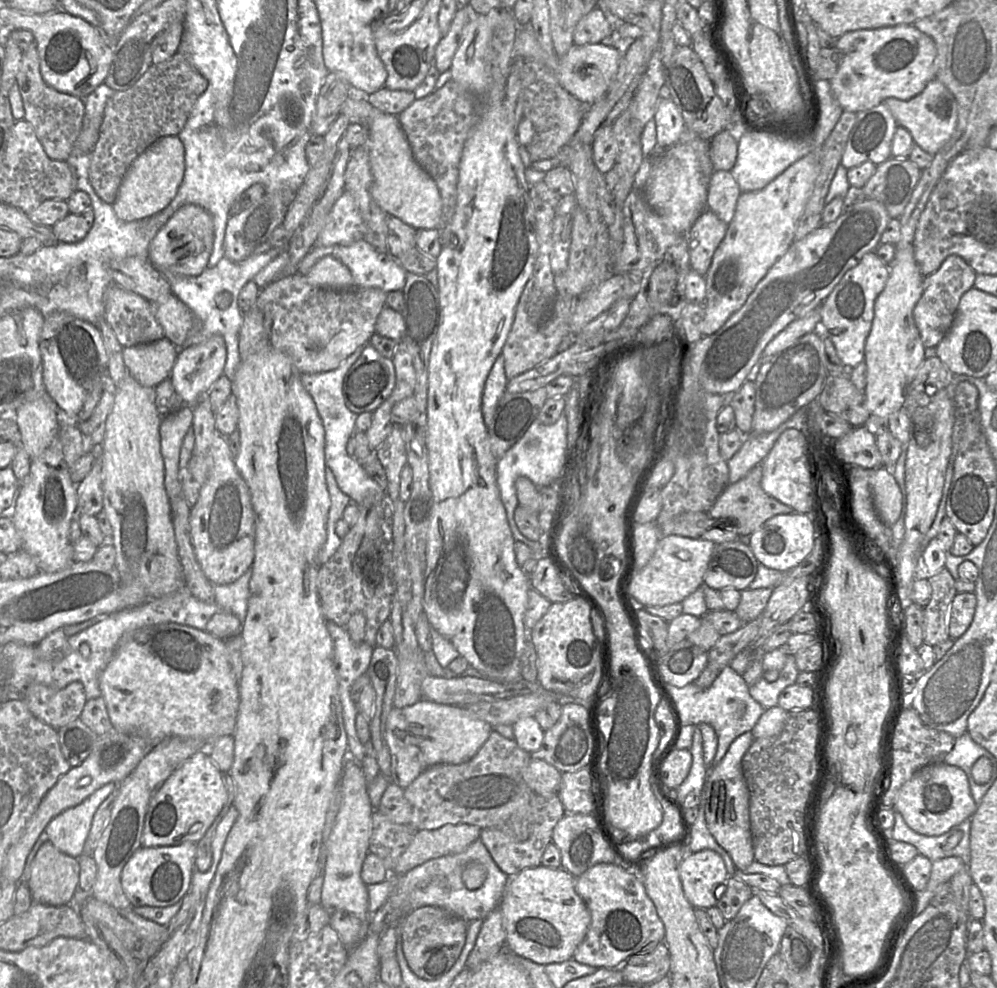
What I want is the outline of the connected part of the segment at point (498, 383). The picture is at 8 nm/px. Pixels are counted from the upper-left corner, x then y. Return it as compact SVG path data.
M500 354L487 377L482 395L482 413L487 427L493 422L498 403L506 391L507 383L505 360L504 356Z

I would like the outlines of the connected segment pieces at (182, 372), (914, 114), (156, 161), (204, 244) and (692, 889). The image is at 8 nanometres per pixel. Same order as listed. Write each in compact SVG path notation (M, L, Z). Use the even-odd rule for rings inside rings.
M213 335L207 340L187 348L179 348L169 379L176 392L181 396L184 406L193 409L206 398L212 385L224 375L226 357L225 341L220 335Z
M931 80L924 90L909 100L887 98L883 102L898 126L905 128L916 145L929 155L935 155L950 139L958 118L957 102L953 94L940 81Z
M164 136L138 156L127 170L113 203L116 216L126 222L151 217L176 196L185 172L185 149L179 136Z
M194 204L181 207L157 232L149 246L149 261L161 273L199 276L207 267L213 250L214 227L209 212Z
M709 849L696 853L687 853L680 865L679 876L687 900L694 908L702 909L716 906L718 900L721 898L720 895L716 896L716 890L719 886L724 886L722 890L725 890L727 880L730 878L721 856Z

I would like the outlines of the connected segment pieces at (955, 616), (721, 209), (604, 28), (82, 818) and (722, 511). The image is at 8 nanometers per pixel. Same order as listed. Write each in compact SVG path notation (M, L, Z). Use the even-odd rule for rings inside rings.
M974 592L955 595L948 616L948 632L951 639L957 639L966 632L973 620L976 604Z
M715 171L709 180L707 209L729 224L734 217L741 191L731 171Z
M598 7L585 15L576 25L573 33L575 45L601 43L611 35L611 26Z
M115 783L105 784L82 803L63 811L49 822L27 858L25 876L39 848L46 842L51 842L61 852L77 859L85 854L84 846L94 815L114 790L115 785Z
M762 463L753 467L749 473L734 484L729 484L708 510L715 519L727 519L735 524L739 535L751 535L761 525L778 514L794 513L794 509L768 495L761 486L763 475Z

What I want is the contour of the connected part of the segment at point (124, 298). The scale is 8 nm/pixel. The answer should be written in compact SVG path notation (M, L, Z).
M114 282L103 295L105 320L123 347L146 344L164 338L155 318L154 304Z

